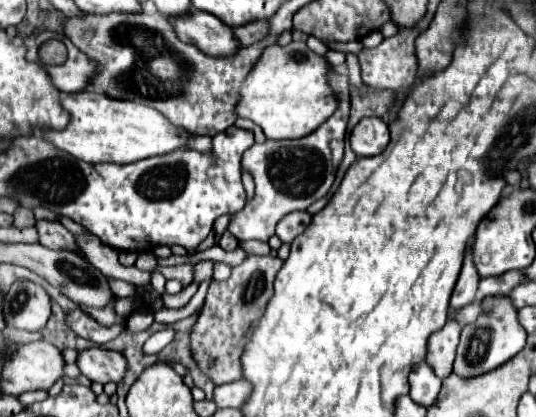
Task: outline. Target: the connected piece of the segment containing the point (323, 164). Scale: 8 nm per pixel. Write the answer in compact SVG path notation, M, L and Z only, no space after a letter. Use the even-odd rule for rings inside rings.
M333 72L329 80L341 104L327 122L323 122L315 132L299 140L265 140L263 144L253 144L253 148L243 154L241 170L253 176L255 196L245 204L241 212L235 212L231 216L227 230L239 242L267 242L275 234L275 226L283 216L295 210L307 210L315 200L323 198L329 192L335 180L335 172L343 160L343 146L349 120L349 80L347 76L337 72Z

